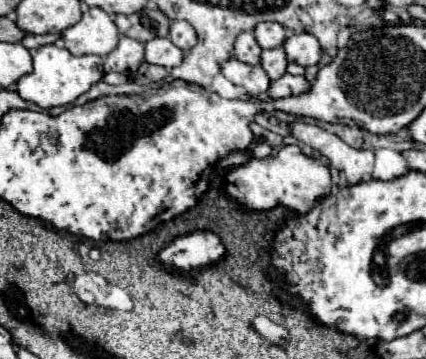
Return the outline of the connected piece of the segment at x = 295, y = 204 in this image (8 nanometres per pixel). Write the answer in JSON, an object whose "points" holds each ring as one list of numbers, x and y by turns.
{"points":[[282,146,278,156,268,156,262,160,252,158,240,166,230,168,224,174,224,190,228,198,250,210,264,212,282,206,290,212,306,214,314,206,316,198,332,192,332,180,328,168,322,162,302,154,298,146]]}

